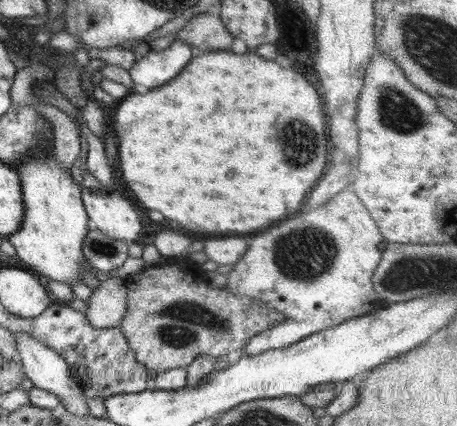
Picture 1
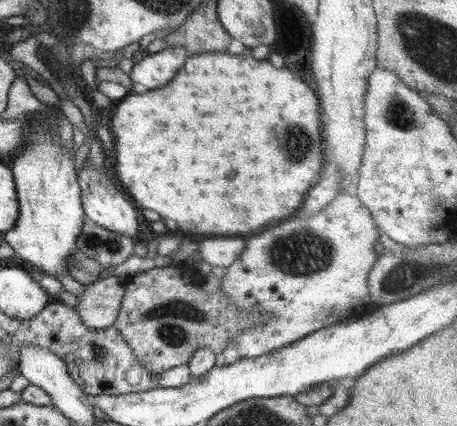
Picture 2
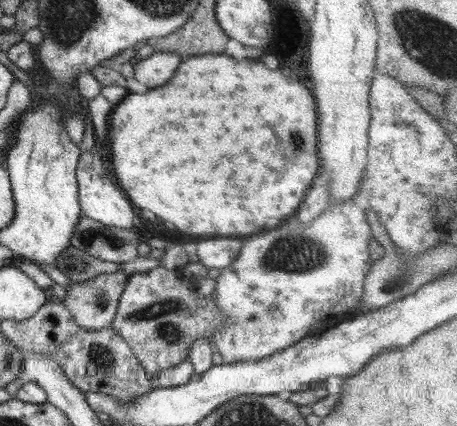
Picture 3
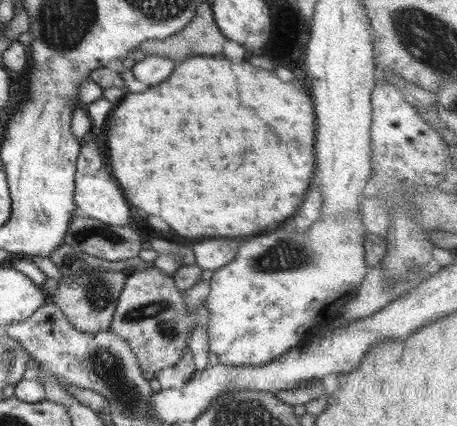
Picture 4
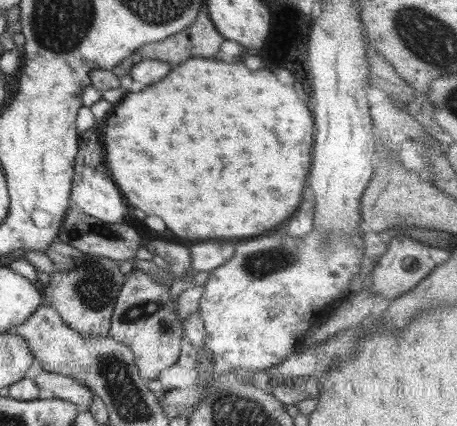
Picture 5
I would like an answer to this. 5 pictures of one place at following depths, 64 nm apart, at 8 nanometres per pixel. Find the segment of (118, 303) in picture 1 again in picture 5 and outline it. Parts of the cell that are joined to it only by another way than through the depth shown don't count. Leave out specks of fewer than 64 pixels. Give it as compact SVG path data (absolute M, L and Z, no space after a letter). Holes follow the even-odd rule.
M87 254L87 259L68 272L53 271L46 287L40 287L43 300L58 311L72 330L81 336L106 336L109 334L111 316L120 289L127 275L119 269L119 263L105 256Z

